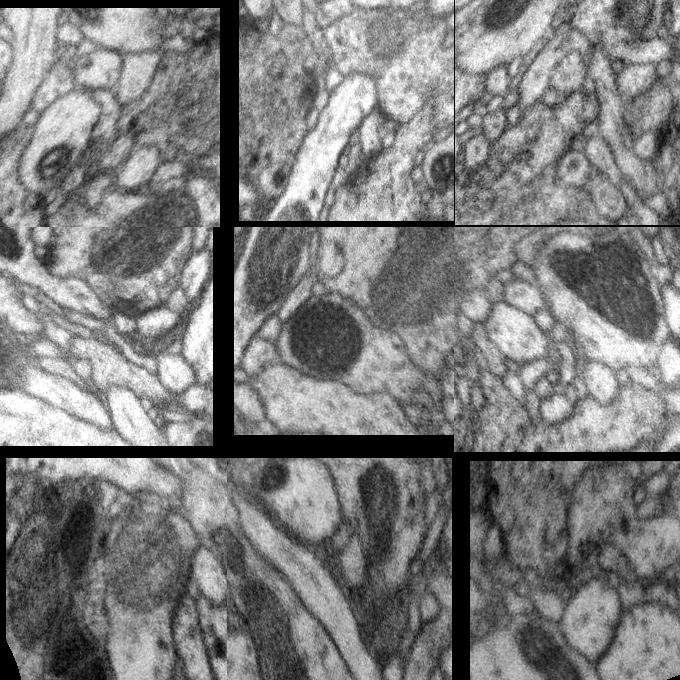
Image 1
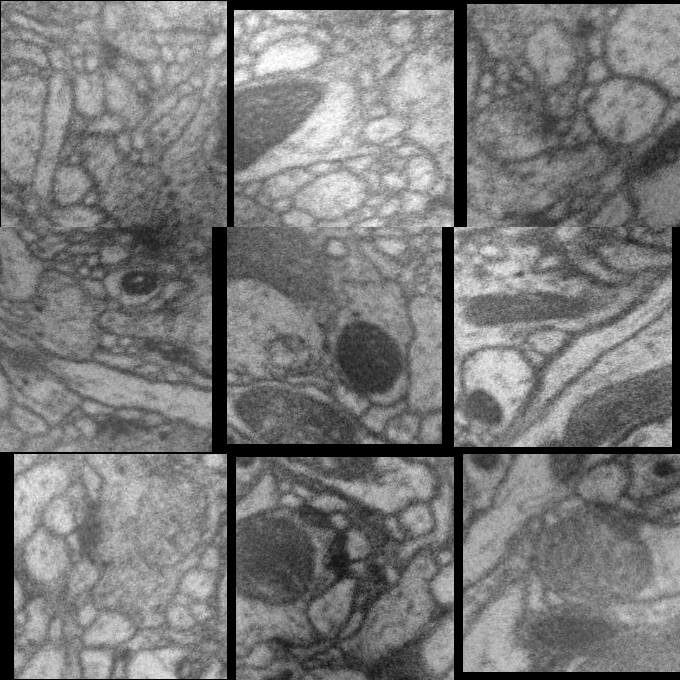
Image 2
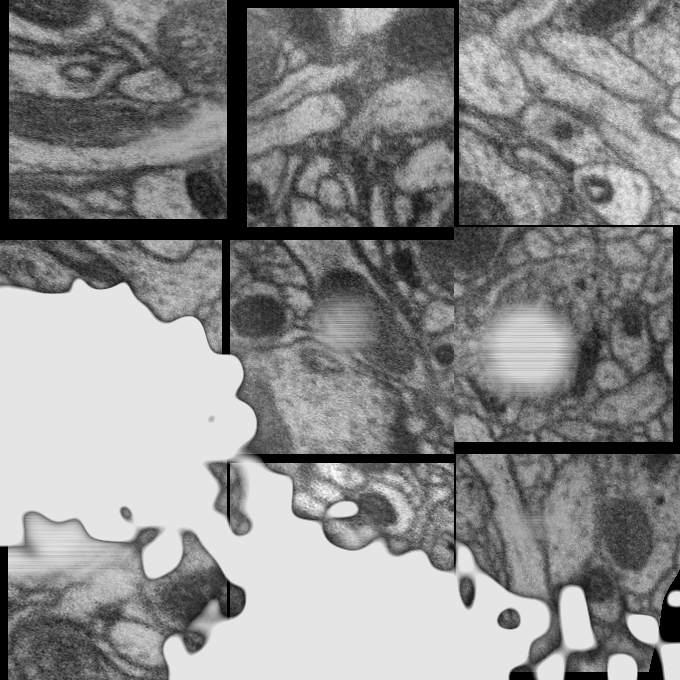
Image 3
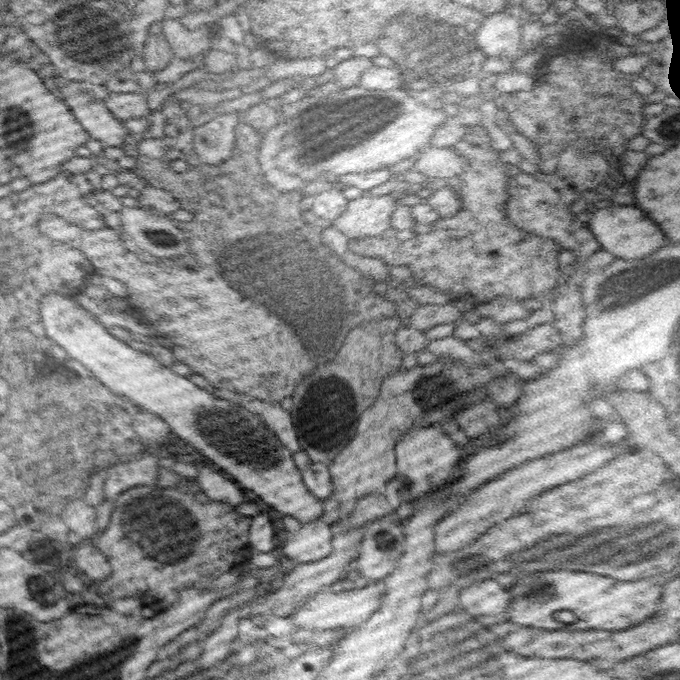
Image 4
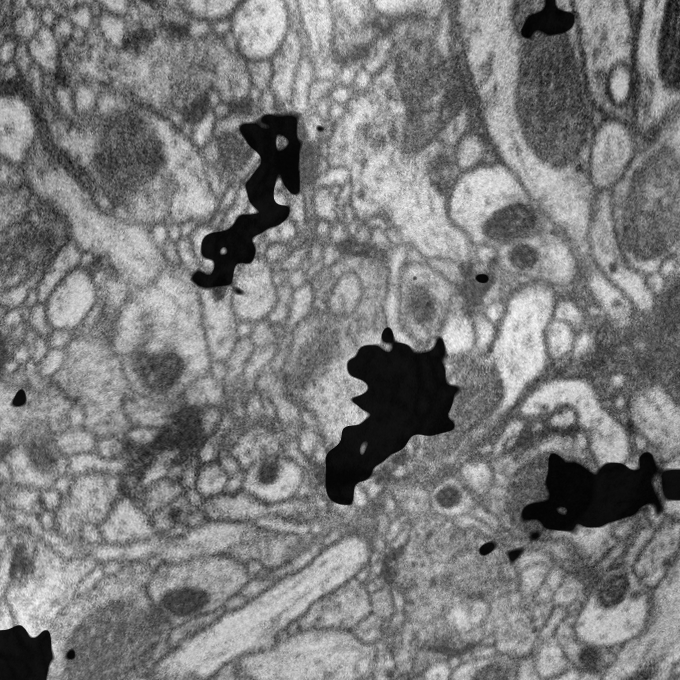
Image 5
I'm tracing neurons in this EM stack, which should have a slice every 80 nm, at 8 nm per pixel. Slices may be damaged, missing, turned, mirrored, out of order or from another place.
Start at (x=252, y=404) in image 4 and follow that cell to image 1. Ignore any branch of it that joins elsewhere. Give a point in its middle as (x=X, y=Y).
(x=302, y=292)

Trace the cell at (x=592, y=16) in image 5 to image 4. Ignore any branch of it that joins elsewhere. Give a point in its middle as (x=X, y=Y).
(x=597, y=603)

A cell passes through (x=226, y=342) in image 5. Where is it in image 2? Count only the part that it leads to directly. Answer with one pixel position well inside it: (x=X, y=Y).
(x=282, y=187)

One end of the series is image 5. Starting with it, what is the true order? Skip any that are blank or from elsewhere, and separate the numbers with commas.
5, 3, 2, 1, 4

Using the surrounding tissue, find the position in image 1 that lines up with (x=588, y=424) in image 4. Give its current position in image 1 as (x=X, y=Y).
(x=386, y=654)

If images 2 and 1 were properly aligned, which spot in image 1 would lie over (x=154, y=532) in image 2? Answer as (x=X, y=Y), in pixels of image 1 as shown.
(x=207, y=100)

